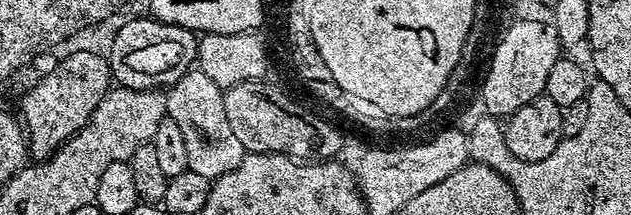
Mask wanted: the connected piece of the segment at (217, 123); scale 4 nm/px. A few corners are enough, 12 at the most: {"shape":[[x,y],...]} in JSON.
{"shape":[[200,68],[165,94],[189,169],[216,180],[247,151]]}

